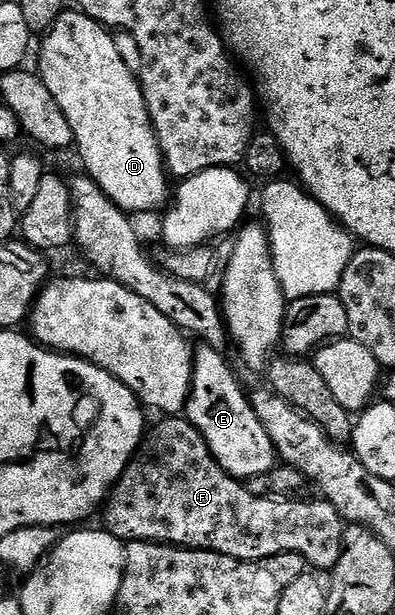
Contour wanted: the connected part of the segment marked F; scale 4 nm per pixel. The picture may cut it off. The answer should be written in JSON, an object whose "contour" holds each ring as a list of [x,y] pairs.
{"contour":[[[163,416],[155,427],[146,431],[135,457],[123,469],[102,507],[102,525],[114,538],[128,542],[157,542],[181,546],[188,550],[212,550],[237,562],[260,562],[278,554],[298,554],[308,567],[330,571],[343,551],[343,517],[326,500],[280,500],[255,498],[240,479],[232,478],[217,464],[207,441],[192,422],[183,416]]]}

